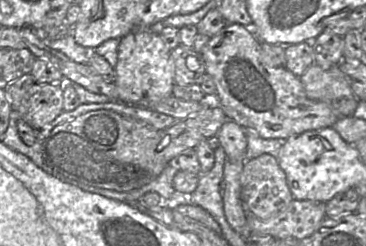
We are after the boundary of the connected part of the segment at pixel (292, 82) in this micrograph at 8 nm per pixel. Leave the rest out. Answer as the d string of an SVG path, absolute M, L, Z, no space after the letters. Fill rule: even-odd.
M227 24L217 35L212 36L201 51L209 74L216 86L216 95L208 103L218 104L227 119L243 128L254 129L264 139L288 139L306 131L331 127L339 118L339 113L329 104L309 99L304 91L301 78L287 70L285 66L271 67L262 59L261 40L241 24Z

